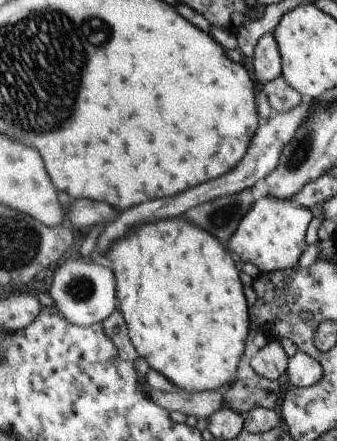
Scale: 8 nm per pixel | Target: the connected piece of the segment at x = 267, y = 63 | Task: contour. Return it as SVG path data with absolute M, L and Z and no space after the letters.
M266 32L256 43L254 55L249 59L257 81L267 84L283 73L279 43L272 32Z

